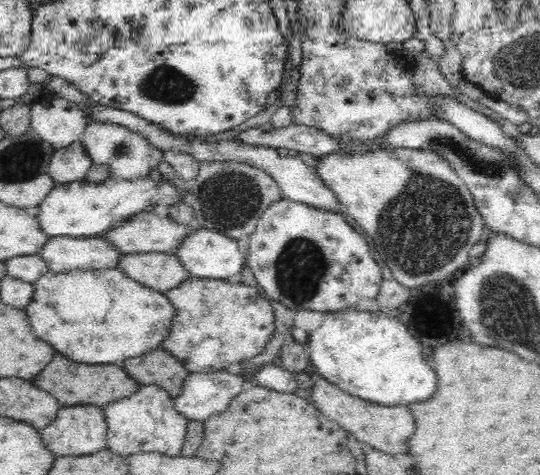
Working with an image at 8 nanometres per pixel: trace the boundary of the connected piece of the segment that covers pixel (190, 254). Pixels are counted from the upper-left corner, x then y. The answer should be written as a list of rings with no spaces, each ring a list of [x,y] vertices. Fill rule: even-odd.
[[[201,228],[176,252],[194,277],[226,280],[248,265],[239,240]]]

